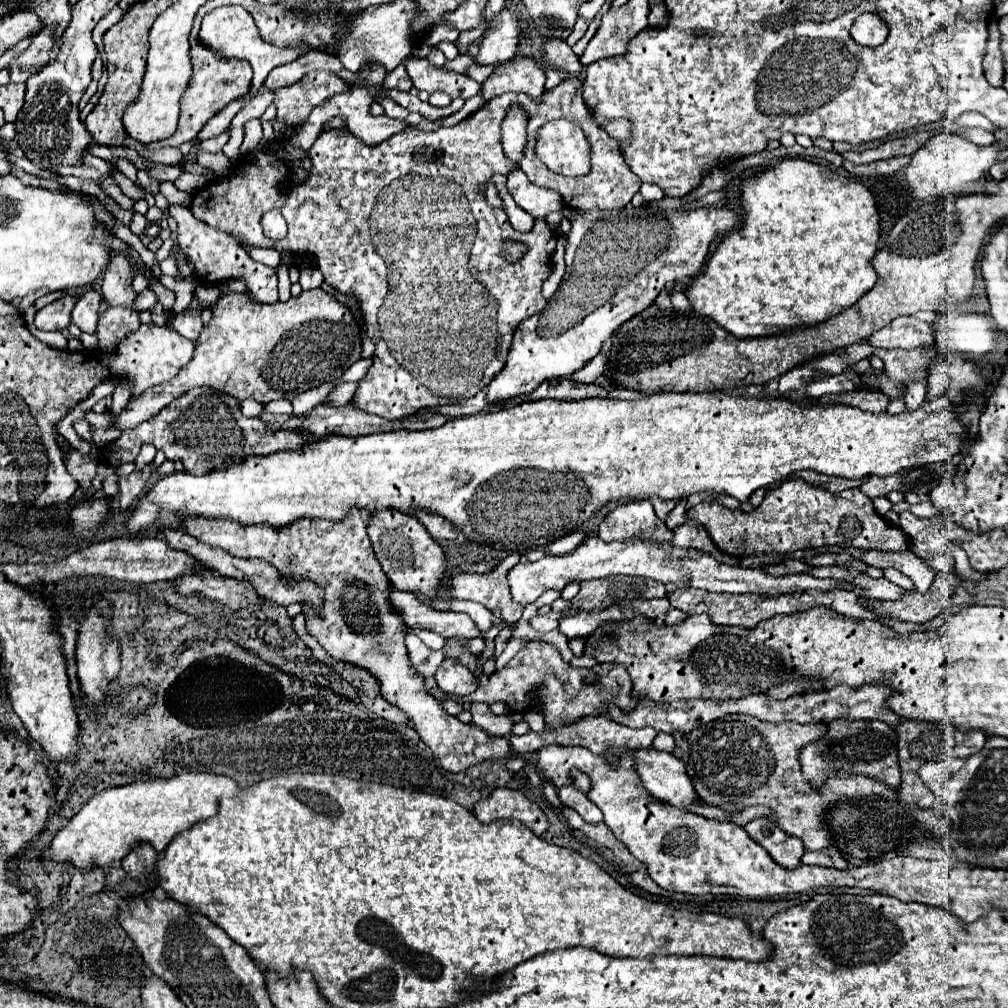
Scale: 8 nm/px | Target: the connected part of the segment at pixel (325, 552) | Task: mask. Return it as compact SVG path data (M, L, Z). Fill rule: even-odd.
M358 509L352 511L352 515L340 523L326 521L326 519L300 519L288 527L274 529L268 525L256 525L256 527L242 527L240 523L228 523L228 521L216 521L216 519L188 519L184 525L184 531L196 537L202 543L208 543L212 547L220 547L226 553L234 557L258 557L274 565L280 573L280 577L290 579L290 581L314 581L322 591L324 591L324 601L320 609L314 609L310 605L304 607L306 615L306 631L336 659L344 663L352 663L354 667L360 667L368 671L374 679L380 683L380 693L390 705L396 705L406 713L410 719L414 731L422 737L422 741L432 749L432 753L440 759L442 767L450 773L462 773L468 767L474 767L482 761L488 759L510 759L512 751L510 745L504 737L494 737L476 727L474 723L462 723L458 717L452 717L444 711L442 703L428 693L424 687L424 677L418 675L412 669L412 663L408 659L408 649L406 649L406 635L408 635L408 625L402 619L402 613L392 605L390 601L390 591L392 585L384 571L380 569L380 563L372 551L372 543L368 539L366 523L364 517Z

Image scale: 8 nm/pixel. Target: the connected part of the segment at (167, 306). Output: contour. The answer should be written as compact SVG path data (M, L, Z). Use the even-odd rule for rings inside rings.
M150 279L150 285L148 285L150 289L154 289L154 293L158 295L158 299L160 299L160 303L164 305L164 311L172 311L172 307L174 307L174 301L176 301L176 293L174 291L170 291L170 289L166 289L162 283L158 283L156 279Z

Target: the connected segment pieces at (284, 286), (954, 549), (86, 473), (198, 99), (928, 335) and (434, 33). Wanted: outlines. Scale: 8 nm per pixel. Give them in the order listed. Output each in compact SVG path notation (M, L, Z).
M282 265L278 271L278 289L280 289L280 301L288 301L290 297L290 279L288 279L288 267Z
M950 543L948 545L949 551L954 556L955 560L955 573L958 579L964 579L964 581L982 581L988 573L980 573L976 571L970 561L968 561L968 555L966 555L964 549L960 549L957 544Z
M70 451L68 455L64 455L66 467L70 471L70 475L76 477L76 481L92 481L98 469L98 463L92 463L92 457L84 457L78 451Z
M208 51L208 55L214 55L214 63L210 63L208 67L194 67L194 75L180 99L180 119L178 119L178 129L172 137L164 139L164 141L156 141L156 143L148 143L148 149L160 149L166 145L172 147L180 147L186 141L196 139L196 135L200 133L202 125L216 115L216 111L220 111L222 107L226 107L232 99L238 99L242 95L246 95L250 91L250 83L252 83L252 69L248 67L248 61L242 59L226 59L214 51Z
M914 315L896 317L890 325L876 331L870 339L874 347L902 347L902 349L916 349L916 347L934 347L932 335L932 321L916 319Z
M440 25L440 27L434 27L434 29L430 29L430 33L426 35L426 41L428 41L430 45L438 45L438 43L442 43L442 41L456 43L458 35L460 35L460 31L458 31L458 29L454 29L454 27L448 27L448 25Z

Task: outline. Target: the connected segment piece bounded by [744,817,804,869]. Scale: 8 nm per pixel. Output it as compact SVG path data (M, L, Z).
M758 817L750 821L744 829L760 847L770 853L770 857L778 865L782 865L784 869L800 867L800 857L804 855L802 841L786 835L774 821L770 821L768 817Z

